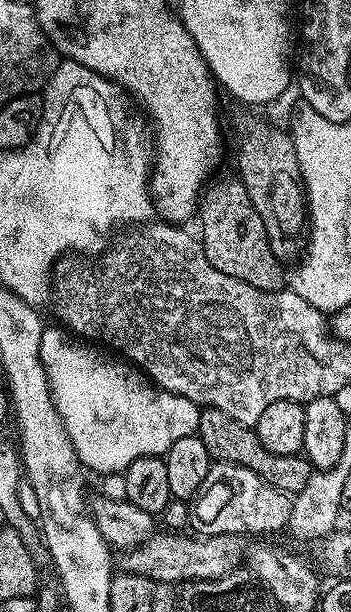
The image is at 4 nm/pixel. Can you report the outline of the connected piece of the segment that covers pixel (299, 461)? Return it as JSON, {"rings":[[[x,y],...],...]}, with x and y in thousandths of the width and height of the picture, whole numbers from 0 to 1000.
{"rings":[[[581,667],[567,678],[564,714],[573,724],[584,724],[584,737],[595,737],[604,755],[650,753],[675,757],[687,763],[709,763],[755,789],[789,796],[806,806],[843,809],[872,792],[889,791],[892,768],[883,753],[860,743],[778,743],[755,737],[755,724],[726,709],[724,699],[712,694],[675,691],[664,678],[641,678],[641,672]]]}

